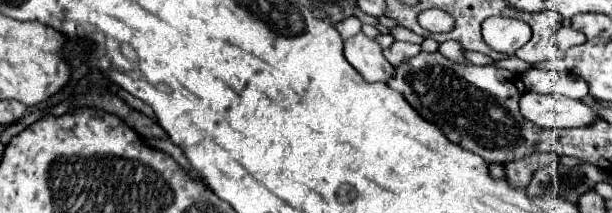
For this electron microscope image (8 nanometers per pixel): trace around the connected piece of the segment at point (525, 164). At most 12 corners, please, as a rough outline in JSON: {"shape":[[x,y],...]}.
{"shape":[[533,153],[505,163],[507,181],[527,187],[533,173],[557,161],[555,153]]}

